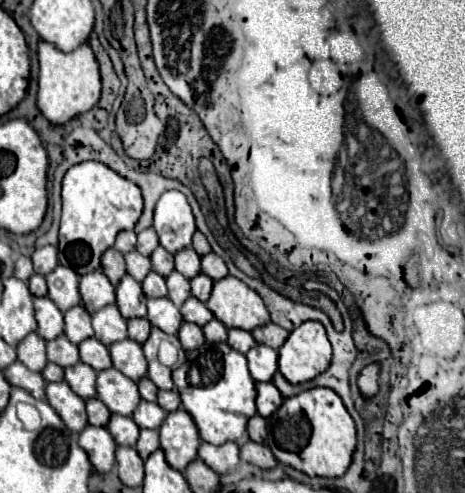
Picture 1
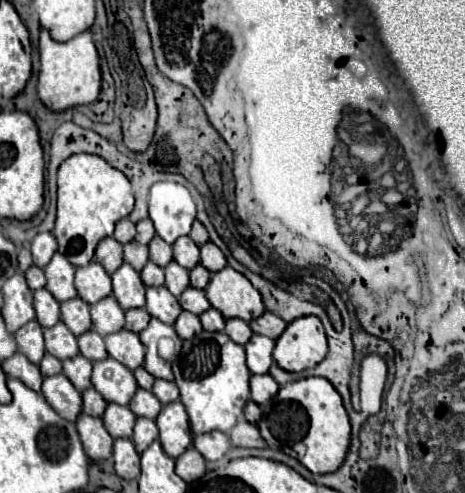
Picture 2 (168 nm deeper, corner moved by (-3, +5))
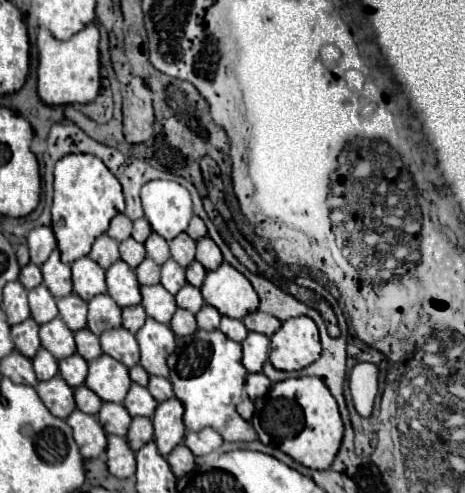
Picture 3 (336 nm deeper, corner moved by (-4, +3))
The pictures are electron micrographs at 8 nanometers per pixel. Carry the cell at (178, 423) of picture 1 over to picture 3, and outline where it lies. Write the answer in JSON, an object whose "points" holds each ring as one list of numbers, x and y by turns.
{"points":[[170,398,158,404,154,412,154,442,158,446,158,452,166,458,174,446,178,446,184,440,186,426,184,426,184,406,180,400]]}

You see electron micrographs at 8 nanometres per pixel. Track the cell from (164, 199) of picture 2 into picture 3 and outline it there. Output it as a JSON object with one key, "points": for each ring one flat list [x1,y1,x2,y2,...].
{"points":[[150,180,142,188,142,208,152,230,164,240,176,238,192,218,190,192,178,182]]}

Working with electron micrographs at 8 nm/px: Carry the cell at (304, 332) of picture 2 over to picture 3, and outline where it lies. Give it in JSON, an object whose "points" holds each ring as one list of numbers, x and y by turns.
{"points":[[298,316,282,322,280,330,270,338,270,362,278,370,302,370,320,356,320,350,322,346,318,338,318,328,308,316]]}

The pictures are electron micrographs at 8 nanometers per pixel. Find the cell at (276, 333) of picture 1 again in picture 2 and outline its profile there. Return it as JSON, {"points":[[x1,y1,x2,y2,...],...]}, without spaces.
{"points":[[263,312,263,316,251,320,249,326,251,326,251,330,255,334,263,334,263,336,269,336,273,340,277,340,283,334,283,330,287,328,287,324,279,316,275,316,271,312]]}

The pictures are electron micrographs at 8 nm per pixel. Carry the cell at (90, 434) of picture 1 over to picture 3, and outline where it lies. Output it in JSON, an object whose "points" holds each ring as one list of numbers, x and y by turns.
{"points":[[74,410,66,420,74,430,74,440,84,458,98,458,106,450,106,432,100,428,96,416,88,416,80,410]]}

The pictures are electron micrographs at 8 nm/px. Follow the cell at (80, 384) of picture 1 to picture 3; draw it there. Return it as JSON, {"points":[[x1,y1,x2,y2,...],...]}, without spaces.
{"points":[[72,354,72,356,58,362,58,370,70,388,78,388,86,380,88,362,80,354]]}

